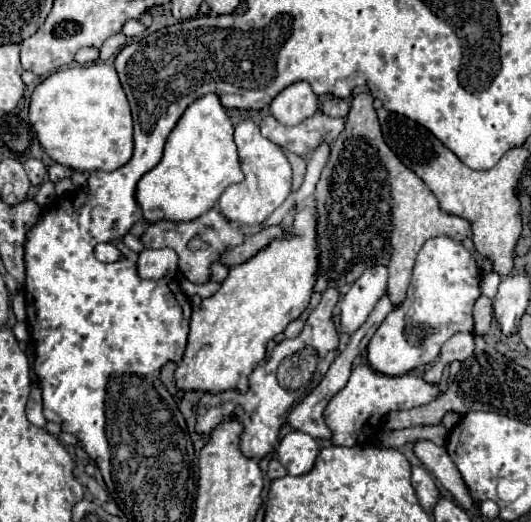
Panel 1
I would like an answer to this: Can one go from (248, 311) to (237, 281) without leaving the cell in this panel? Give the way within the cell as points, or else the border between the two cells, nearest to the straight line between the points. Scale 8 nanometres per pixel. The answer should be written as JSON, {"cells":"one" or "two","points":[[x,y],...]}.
{"cells":"one","points":[[251,295]]}

